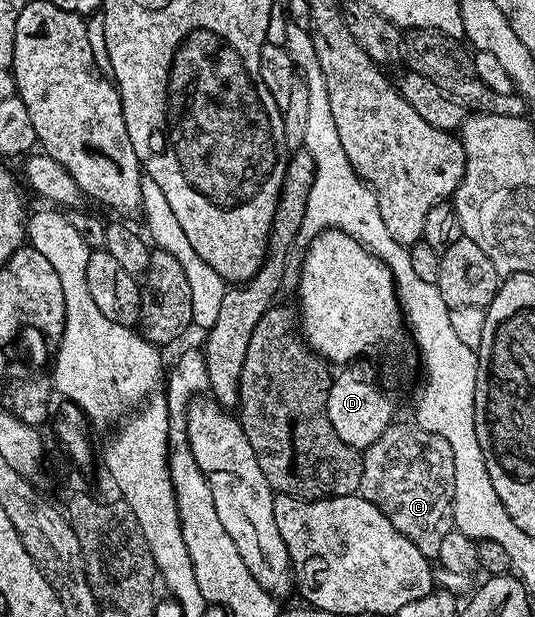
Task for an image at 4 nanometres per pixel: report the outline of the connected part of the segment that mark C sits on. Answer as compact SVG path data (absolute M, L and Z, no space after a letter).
M393 421L386 432L363 451L362 484L358 493L370 500L418 552L435 560L446 532L454 528L454 452L450 452L450 444L442 435L426 432L426 428L415 421L400 421Z

